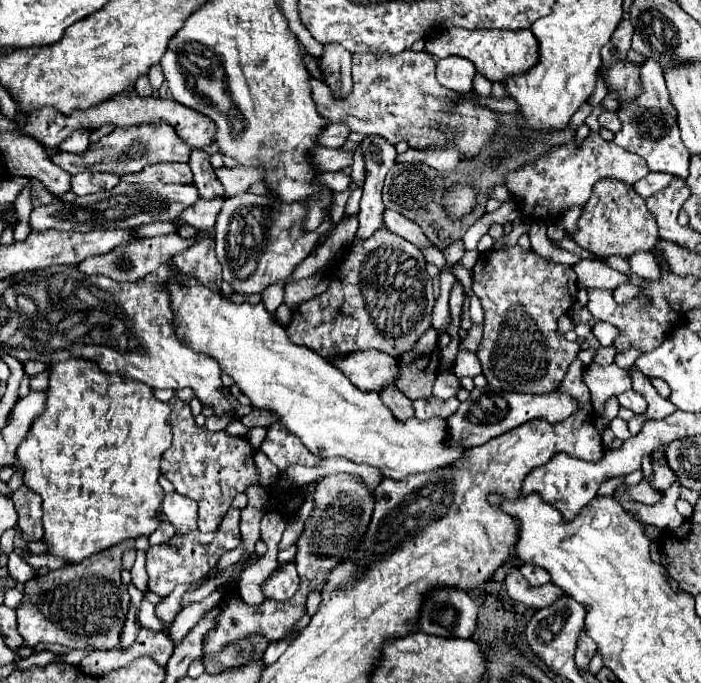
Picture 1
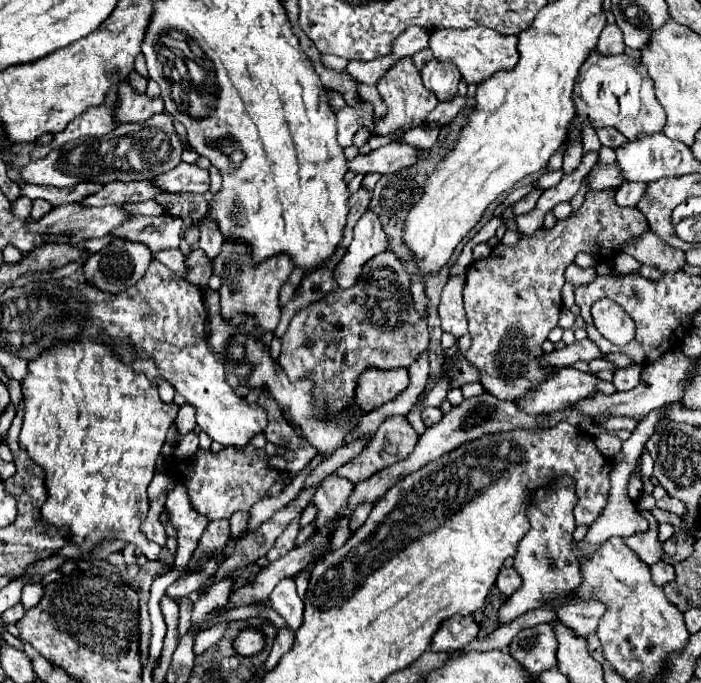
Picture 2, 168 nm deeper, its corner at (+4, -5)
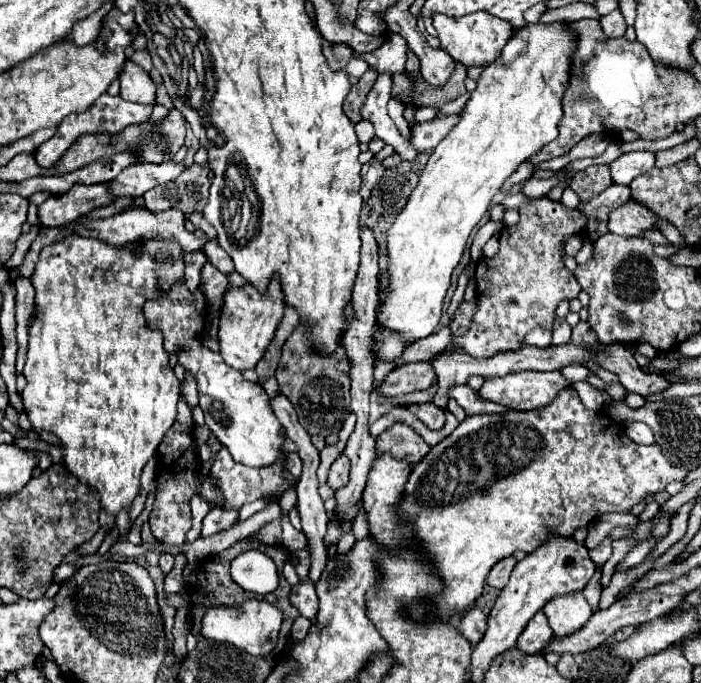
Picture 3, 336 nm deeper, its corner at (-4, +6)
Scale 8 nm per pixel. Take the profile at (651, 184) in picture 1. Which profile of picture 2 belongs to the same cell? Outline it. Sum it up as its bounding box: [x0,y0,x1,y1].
[615,182,647,206]

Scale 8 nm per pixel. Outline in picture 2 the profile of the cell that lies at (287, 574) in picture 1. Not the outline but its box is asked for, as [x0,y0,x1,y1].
[269,578,303,630]

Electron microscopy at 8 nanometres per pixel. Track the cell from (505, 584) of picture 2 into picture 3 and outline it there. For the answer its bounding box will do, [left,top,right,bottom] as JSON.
[487,557,517,589]

